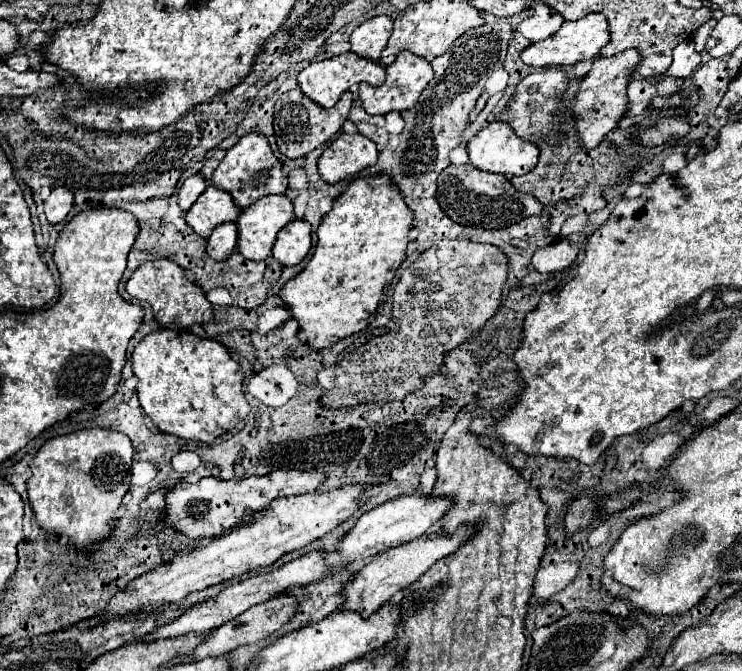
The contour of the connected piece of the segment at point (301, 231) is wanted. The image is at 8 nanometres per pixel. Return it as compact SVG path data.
M305 219L289 221L273 245L273 257L283 265L297 265L311 249L311 225Z

